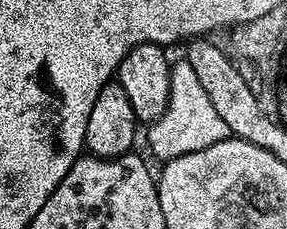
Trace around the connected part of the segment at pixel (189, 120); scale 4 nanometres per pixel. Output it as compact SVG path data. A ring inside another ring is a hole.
M185 60L172 62L170 72L170 100L168 107L157 122L147 127L148 146L152 154L159 160L186 156L186 152L198 152L210 148L210 144L218 144L230 137L229 130L221 116L218 116L217 109L210 102L201 84Z

